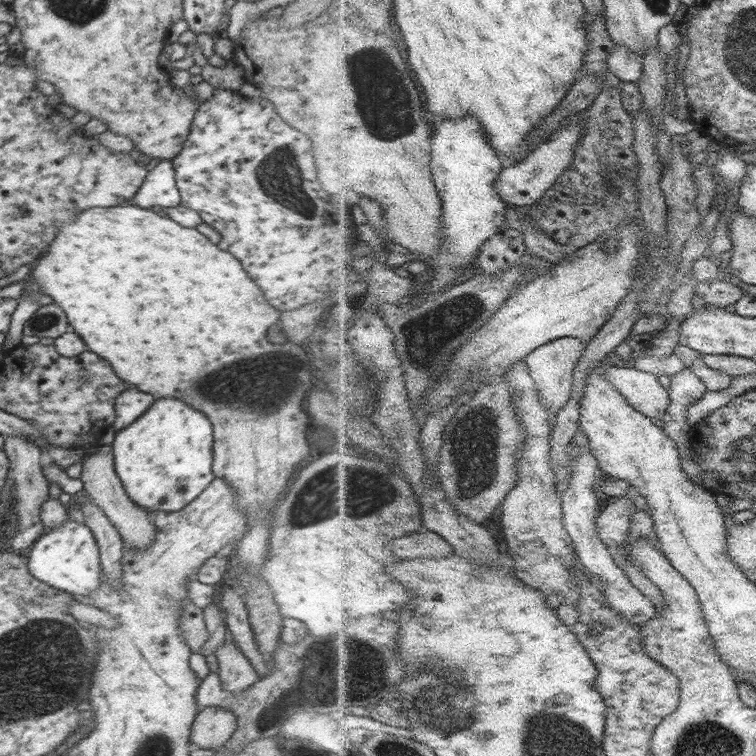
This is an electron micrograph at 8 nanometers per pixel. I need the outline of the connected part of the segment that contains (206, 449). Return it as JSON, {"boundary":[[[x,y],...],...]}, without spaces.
{"boundary":[[[158,398],[142,416],[115,434],[113,465],[126,494],[150,511],[176,512],[190,504],[214,479],[212,424],[204,414],[172,398]]]}

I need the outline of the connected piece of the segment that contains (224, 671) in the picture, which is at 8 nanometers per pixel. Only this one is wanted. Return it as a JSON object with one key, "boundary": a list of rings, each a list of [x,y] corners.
{"boundary":[[[231,636],[226,638],[220,648],[216,648],[215,656],[219,664],[218,674],[222,688],[228,694],[239,694],[260,679]]]}

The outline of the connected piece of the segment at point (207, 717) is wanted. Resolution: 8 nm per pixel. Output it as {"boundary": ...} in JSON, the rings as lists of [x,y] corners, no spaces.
{"boundary":[[[227,705],[205,707],[197,713],[189,739],[200,748],[217,750],[228,742],[237,728],[236,715]]]}

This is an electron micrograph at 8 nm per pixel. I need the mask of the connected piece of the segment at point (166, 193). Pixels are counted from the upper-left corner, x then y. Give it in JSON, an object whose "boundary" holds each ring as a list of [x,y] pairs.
{"boundary":[[[169,160],[160,161],[147,176],[138,192],[122,206],[134,205],[144,209],[166,209],[181,204],[175,184],[175,171]]]}

